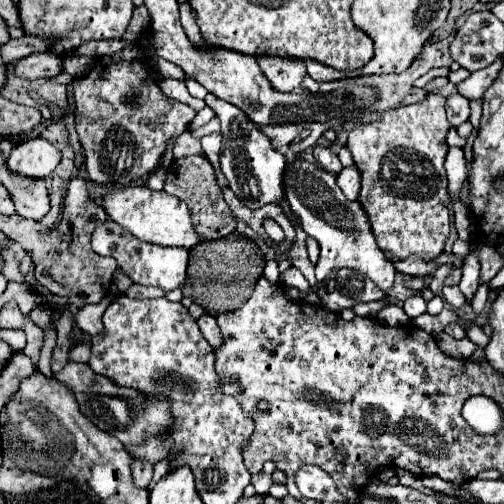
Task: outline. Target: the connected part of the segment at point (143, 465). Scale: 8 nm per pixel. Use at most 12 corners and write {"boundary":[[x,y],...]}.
{"boundary":[[133,460],[131,476],[137,488],[145,488],[153,478],[153,466]]}

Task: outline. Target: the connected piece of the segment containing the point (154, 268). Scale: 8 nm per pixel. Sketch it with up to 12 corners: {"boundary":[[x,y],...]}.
{"boundary":[[107,218],[99,256],[143,286],[183,288],[189,252],[147,244]]}

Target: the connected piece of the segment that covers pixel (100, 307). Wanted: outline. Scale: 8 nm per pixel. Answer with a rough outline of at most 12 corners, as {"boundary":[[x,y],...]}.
{"boundary":[[113,298],[89,304],[75,314],[75,324],[87,334],[101,332],[101,316]]}

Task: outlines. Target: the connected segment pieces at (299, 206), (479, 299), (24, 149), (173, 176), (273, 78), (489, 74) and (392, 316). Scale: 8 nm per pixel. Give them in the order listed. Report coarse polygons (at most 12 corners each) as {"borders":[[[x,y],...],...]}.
{"borders":[[[291,162],[285,200],[321,246],[317,282],[351,268],[383,292],[395,266],[335,174]],[[487,284],[479,286],[473,298],[473,312],[475,316],[485,310],[487,296]],[[43,138],[13,146],[7,168],[23,178],[47,178],[61,150]],[[203,156],[167,170],[165,192],[187,202],[203,240],[235,230],[231,208]],[[257,58],[279,92],[291,92],[307,74],[299,60]],[[503,60],[457,84],[459,94],[477,100],[503,68]],[[392,304],[377,314],[391,327],[404,325],[410,318],[402,308]]]}

